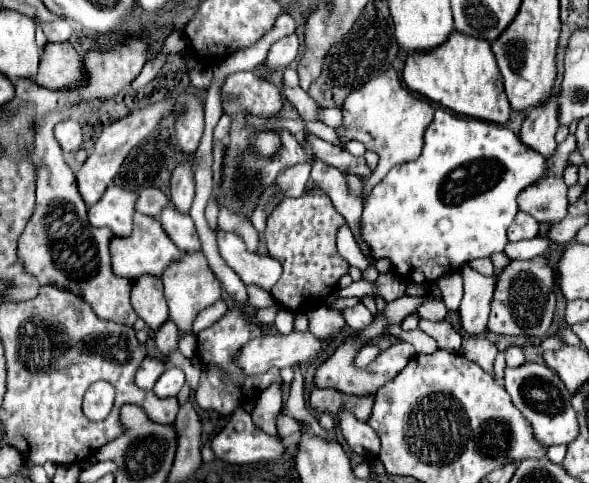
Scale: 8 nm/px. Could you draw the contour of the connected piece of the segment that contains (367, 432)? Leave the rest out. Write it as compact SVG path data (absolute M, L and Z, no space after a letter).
M340 412L340 428L342 436L352 448L352 452L364 456L364 458L376 458L380 452L380 440L378 434L366 424L358 422L350 412Z

